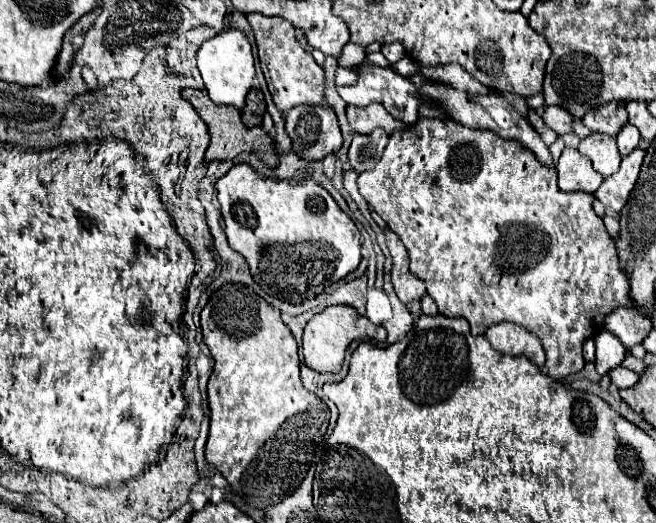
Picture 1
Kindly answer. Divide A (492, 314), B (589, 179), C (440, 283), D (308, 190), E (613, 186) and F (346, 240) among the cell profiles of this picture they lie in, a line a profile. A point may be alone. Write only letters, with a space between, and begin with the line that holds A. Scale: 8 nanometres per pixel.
A C
B
D F
E

